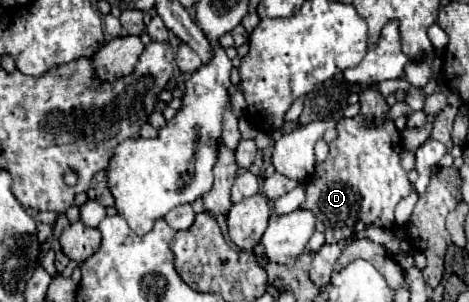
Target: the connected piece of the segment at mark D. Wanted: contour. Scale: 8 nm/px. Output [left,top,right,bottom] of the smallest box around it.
[302,87,412,243]

